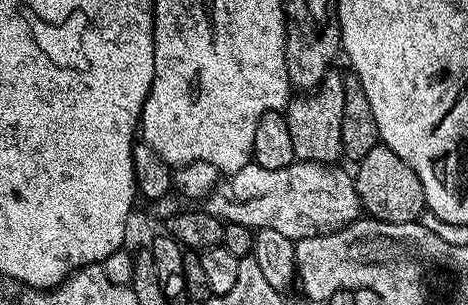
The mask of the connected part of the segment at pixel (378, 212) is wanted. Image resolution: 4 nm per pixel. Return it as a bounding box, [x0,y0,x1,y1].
[354,143,426,223]

